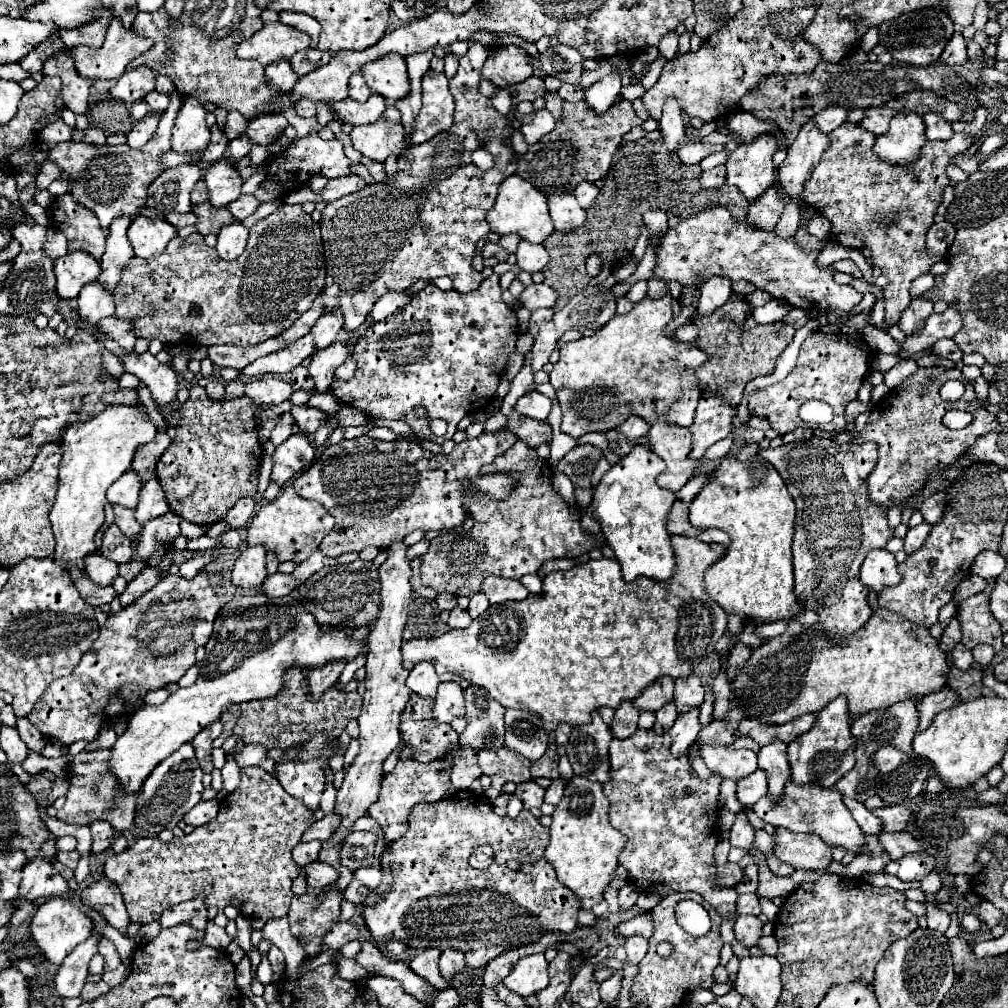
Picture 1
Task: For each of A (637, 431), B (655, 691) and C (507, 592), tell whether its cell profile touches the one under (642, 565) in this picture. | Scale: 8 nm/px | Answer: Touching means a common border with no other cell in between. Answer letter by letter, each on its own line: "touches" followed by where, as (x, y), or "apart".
A: touches (632, 449)
B: apart
C: apart

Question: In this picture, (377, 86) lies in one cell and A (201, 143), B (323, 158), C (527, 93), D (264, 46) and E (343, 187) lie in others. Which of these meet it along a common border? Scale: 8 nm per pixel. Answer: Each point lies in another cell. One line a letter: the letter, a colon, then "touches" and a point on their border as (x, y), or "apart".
A: apart
B: apart
C: apart
D: apart
E: apart

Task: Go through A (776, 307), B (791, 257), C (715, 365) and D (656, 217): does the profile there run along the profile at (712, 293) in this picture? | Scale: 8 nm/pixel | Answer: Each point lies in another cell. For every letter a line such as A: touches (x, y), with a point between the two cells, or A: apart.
A: apart
B: touches (719, 276)
C: touches (715, 309)
D: apart

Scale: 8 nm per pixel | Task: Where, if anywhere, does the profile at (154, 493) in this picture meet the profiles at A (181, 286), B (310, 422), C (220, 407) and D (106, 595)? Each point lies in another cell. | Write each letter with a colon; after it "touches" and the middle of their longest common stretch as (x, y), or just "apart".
A: apart
B: apart
C: touches (163, 492)
D: apart

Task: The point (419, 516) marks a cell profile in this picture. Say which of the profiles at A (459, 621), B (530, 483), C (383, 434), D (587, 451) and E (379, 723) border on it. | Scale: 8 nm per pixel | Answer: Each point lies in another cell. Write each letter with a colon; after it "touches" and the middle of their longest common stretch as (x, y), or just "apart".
A: apart
B: touches (496, 457)
C: touches (380, 439)
D: apart
E: touches (394, 541)

